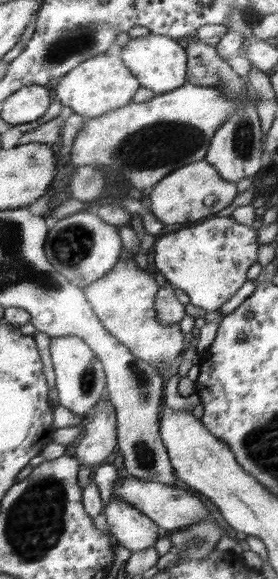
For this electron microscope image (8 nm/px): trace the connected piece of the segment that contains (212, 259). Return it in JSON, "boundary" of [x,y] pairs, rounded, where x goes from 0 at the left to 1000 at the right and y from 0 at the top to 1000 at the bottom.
{"boundary":[[[835,373],[824,375],[748,375],[691,390],[647,394],[640,399],[586,404],[576,425],[554,432],[550,465],[576,470],[601,487],[633,497],[658,499],[691,527],[741,534],[748,539],[791,534],[849,503],[892,485],[885,468],[921,454],[928,440],[928,389],[896,390],[856,385]]]}

